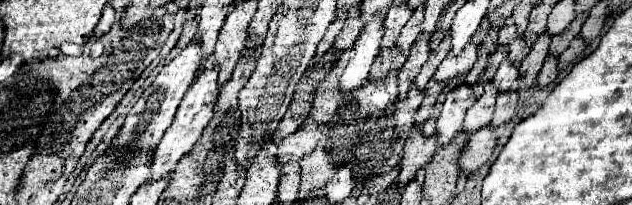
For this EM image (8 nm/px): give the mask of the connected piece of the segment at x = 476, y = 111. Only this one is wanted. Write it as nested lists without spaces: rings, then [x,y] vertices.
[[[486,84],[482,96],[474,102],[474,106],[466,112],[466,120],[464,120],[464,132],[468,136],[472,136],[478,128],[490,124],[492,114],[494,114],[494,104],[496,104],[496,96],[498,96],[498,88],[494,88],[494,84]]]

